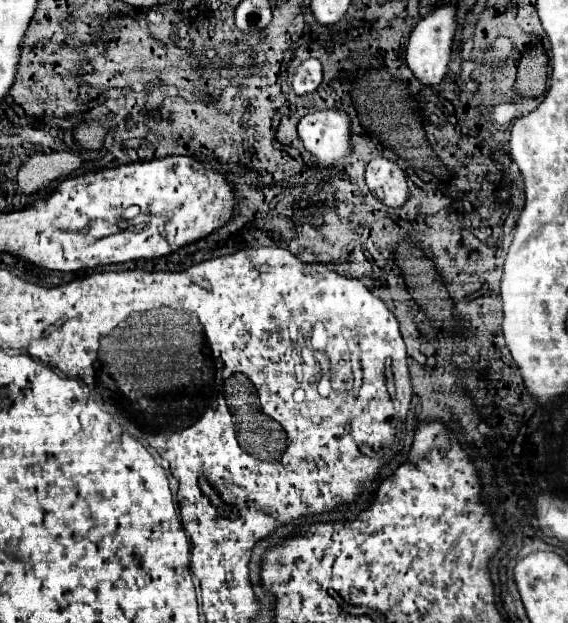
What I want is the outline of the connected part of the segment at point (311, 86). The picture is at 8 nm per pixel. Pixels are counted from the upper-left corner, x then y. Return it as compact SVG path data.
M299 68L293 76L293 82L291 82L291 88L297 96L303 96L303 94L309 94L309 92L315 92L319 88L323 80L323 74L303 74L303 68Z

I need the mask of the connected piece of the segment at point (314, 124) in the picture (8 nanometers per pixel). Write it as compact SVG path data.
M319 110L301 118L299 138L317 166L337 166L351 154L351 118L345 110Z

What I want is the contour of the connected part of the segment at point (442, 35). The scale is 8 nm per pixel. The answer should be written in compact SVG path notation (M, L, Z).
M453 6L437 8L435 12L427 14L413 30L409 38L409 46L407 46L407 66L423 84L429 84L429 86L439 84L443 76L447 74L447 66L451 60L453 34L455 34L455 8Z

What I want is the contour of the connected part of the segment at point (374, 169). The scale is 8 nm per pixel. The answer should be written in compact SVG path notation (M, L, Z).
M383 156L373 158L368 163L365 182L373 196L379 198L385 206L401 206L409 196L405 172Z

